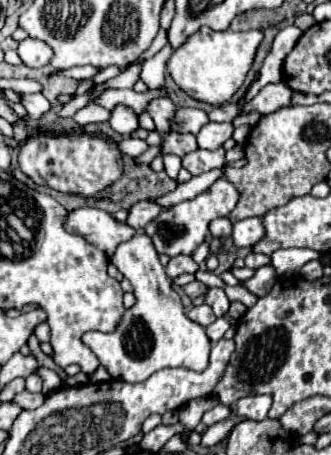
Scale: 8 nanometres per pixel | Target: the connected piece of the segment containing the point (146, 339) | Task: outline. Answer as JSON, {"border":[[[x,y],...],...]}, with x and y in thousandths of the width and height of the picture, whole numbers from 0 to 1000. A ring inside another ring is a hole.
{"border":[[[414,508],[390,530],[366,534],[335,565],[335,578],[396,618],[414,666],[378,684],[366,710],[341,732],[269,727],[251,754],[299,785],[341,833],[420,842],[498,807],[559,807],[577,815],[619,815],[631,807],[637,749],[601,710],[583,710],[547,670],[541,648],[517,631],[517,613],[492,600],[474,552],[450,516]]]}

